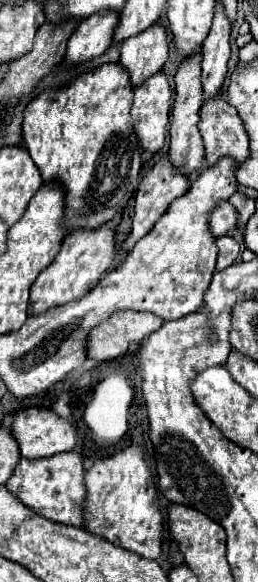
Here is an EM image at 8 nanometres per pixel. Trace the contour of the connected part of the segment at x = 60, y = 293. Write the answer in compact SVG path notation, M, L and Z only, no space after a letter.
M111 222L97 230L75 230L73 234L69 234L63 240L63 246L55 260L49 264L49 268L45 268L39 274L39 278L31 286L29 316L31 314L39 316L49 308L83 298L91 288L97 286L103 274L113 266L113 258L115 258L115 228Z

